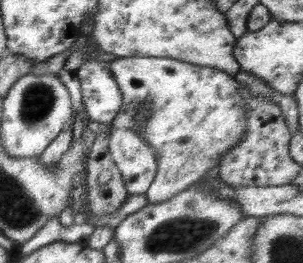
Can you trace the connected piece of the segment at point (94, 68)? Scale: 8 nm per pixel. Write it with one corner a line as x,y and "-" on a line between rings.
87,59
75,74
80,81
82,103
91,121
110,125
122,107
122,92
105,61

